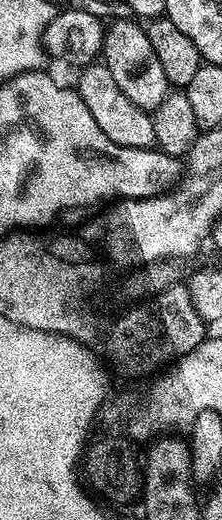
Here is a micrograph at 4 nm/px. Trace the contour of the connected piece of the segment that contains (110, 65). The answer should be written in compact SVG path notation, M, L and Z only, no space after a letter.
M128 19L117 20L104 29L100 59L107 66L107 70L111 70L119 90L123 90L123 94L127 94L127 98L131 98L135 106L152 113L154 108L161 105L163 98L169 95L171 86L167 82L167 74L163 74L163 66L155 55L151 38L147 38L145 28L136 19Z

